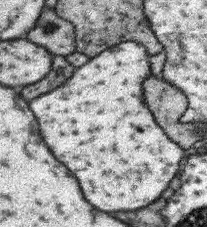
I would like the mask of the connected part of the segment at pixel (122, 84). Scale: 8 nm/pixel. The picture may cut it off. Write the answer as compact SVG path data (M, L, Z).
M134 40L118 44L80 67L62 87L30 103L32 111L38 115L42 135L46 135L46 143L50 143L54 155L78 175L86 199L100 211L138 211L152 205L170 187L186 157L186 151L160 129L144 101L144 81L150 75L146 51L144 45Z

